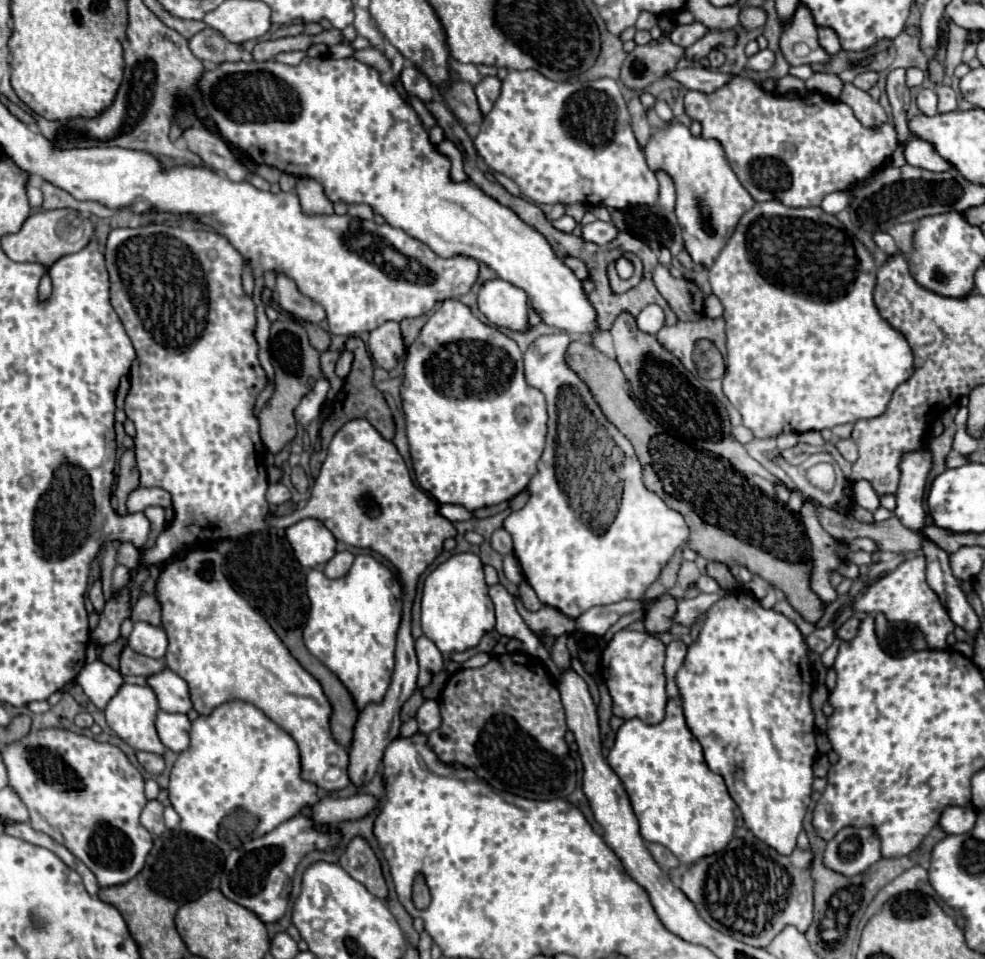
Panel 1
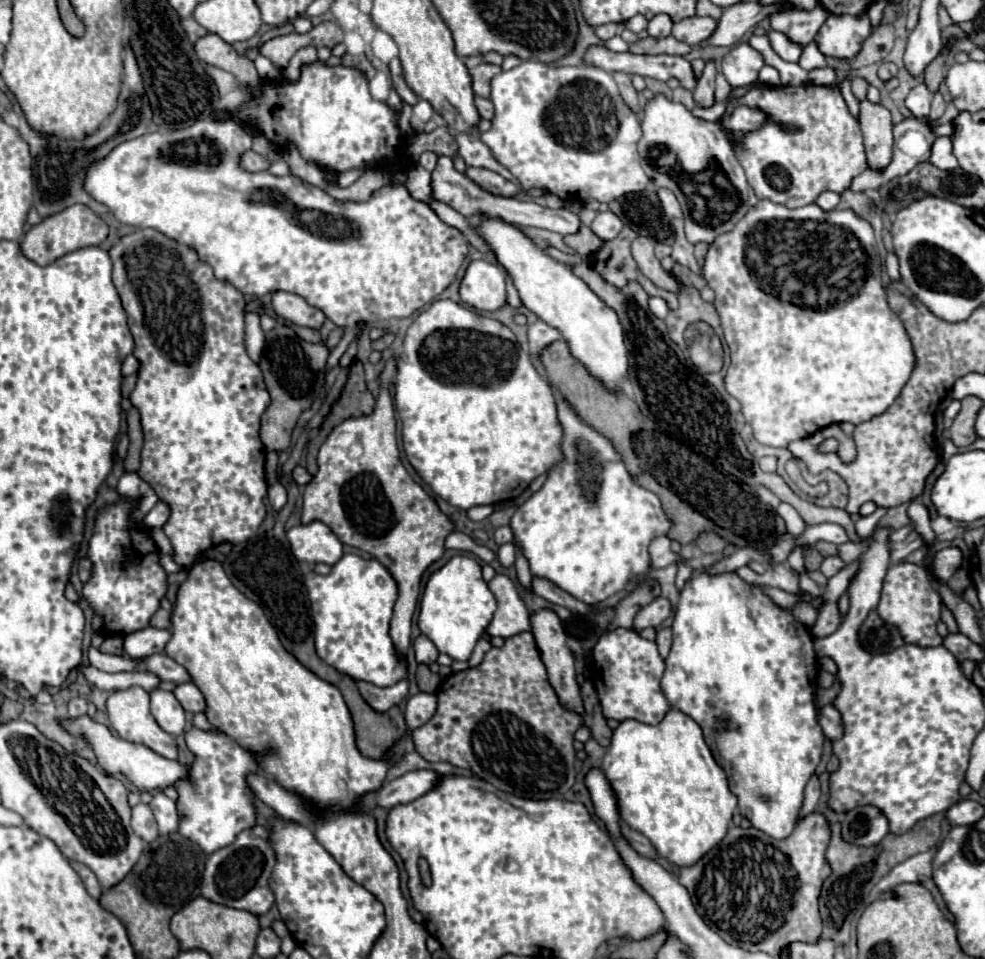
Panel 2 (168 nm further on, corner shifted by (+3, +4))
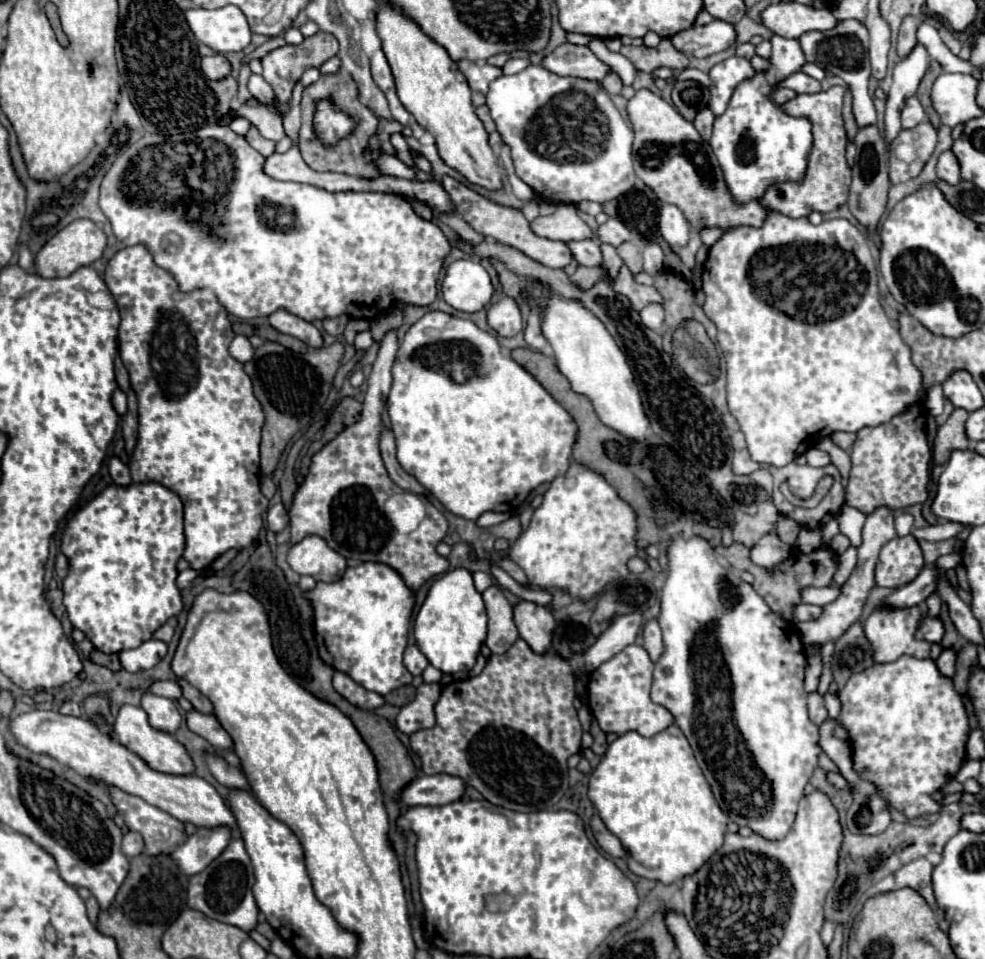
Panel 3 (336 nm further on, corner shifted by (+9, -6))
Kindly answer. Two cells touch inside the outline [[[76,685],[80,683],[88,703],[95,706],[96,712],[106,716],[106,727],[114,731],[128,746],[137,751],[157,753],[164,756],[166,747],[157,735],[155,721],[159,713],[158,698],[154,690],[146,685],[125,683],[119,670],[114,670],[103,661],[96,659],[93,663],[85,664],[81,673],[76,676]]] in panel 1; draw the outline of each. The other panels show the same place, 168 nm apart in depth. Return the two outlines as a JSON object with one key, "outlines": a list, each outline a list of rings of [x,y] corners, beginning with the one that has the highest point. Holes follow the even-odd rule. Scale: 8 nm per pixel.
{"outlines":[[[[96,659],[93,663],[85,664],[81,673],[76,676],[76,685],[80,683],[88,703],[95,706],[98,713],[104,712],[110,699],[114,697],[120,686],[123,685],[123,675],[103,661]]],[[[123,683],[120,689],[116,692],[114,697],[110,699],[102,717],[106,716],[106,727],[114,731],[120,739],[123,739],[128,746],[133,747],[137,751],[146,751],[150,753],[157,753],[157,755],[164,756],[166,747],[160,742],[157,735],[155,721],[159,713],[158,698],[154,690],[146,685]]]]}

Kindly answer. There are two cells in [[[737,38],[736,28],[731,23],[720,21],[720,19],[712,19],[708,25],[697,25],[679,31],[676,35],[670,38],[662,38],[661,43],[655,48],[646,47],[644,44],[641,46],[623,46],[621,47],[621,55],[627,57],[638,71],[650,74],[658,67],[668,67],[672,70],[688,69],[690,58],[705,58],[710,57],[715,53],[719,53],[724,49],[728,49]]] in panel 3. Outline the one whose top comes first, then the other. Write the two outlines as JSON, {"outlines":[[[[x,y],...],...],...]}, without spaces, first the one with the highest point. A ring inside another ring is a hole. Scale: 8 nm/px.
{"outlines":[[[[713,18],[708,25],[693,24],[670,40],[675,49],[688,58],[705,58],[728,49],[736,38],[734,25]]],[[[662,38],[661,43],[655,48],[641,46],[623,46],[621,55],[627,57],[638,71],[650,74],[658,67],[668,67],[672,70],[688,69],[690,58],[677,51],[670,38]]]]}

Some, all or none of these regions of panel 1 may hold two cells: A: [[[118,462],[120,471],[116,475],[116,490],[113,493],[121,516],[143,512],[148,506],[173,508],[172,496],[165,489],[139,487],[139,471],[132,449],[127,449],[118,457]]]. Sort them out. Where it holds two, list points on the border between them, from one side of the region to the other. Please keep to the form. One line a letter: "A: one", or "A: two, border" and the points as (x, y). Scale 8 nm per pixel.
A: two, border (138, 485), (125, 500), (127, 513)

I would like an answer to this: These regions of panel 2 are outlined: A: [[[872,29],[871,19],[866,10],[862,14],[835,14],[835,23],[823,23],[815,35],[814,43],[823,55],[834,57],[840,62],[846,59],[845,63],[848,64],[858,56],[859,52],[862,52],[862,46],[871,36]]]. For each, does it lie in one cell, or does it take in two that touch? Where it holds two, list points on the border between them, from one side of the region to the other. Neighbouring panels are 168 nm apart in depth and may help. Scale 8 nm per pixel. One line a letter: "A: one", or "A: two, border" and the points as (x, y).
A: one

